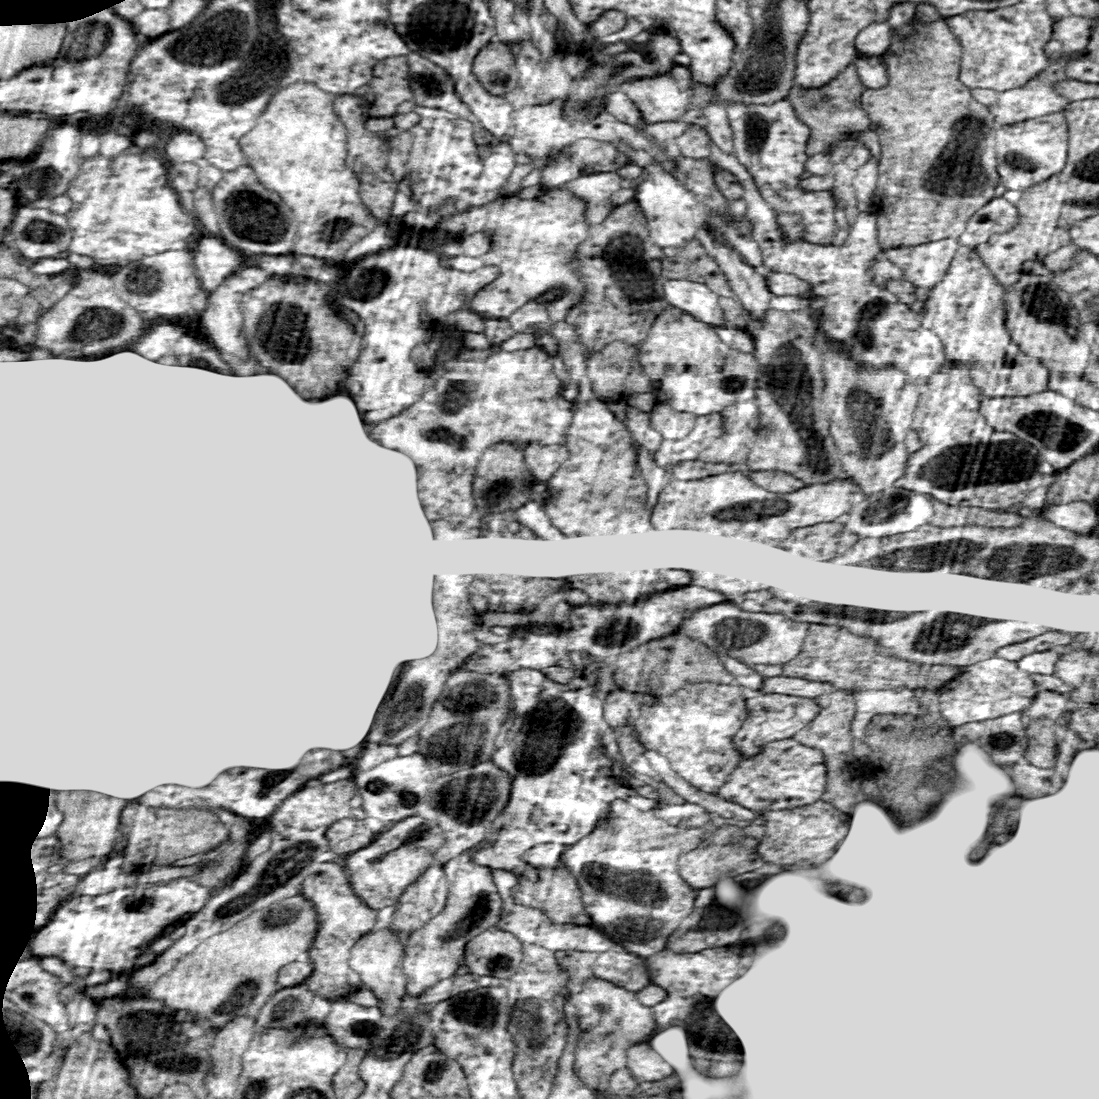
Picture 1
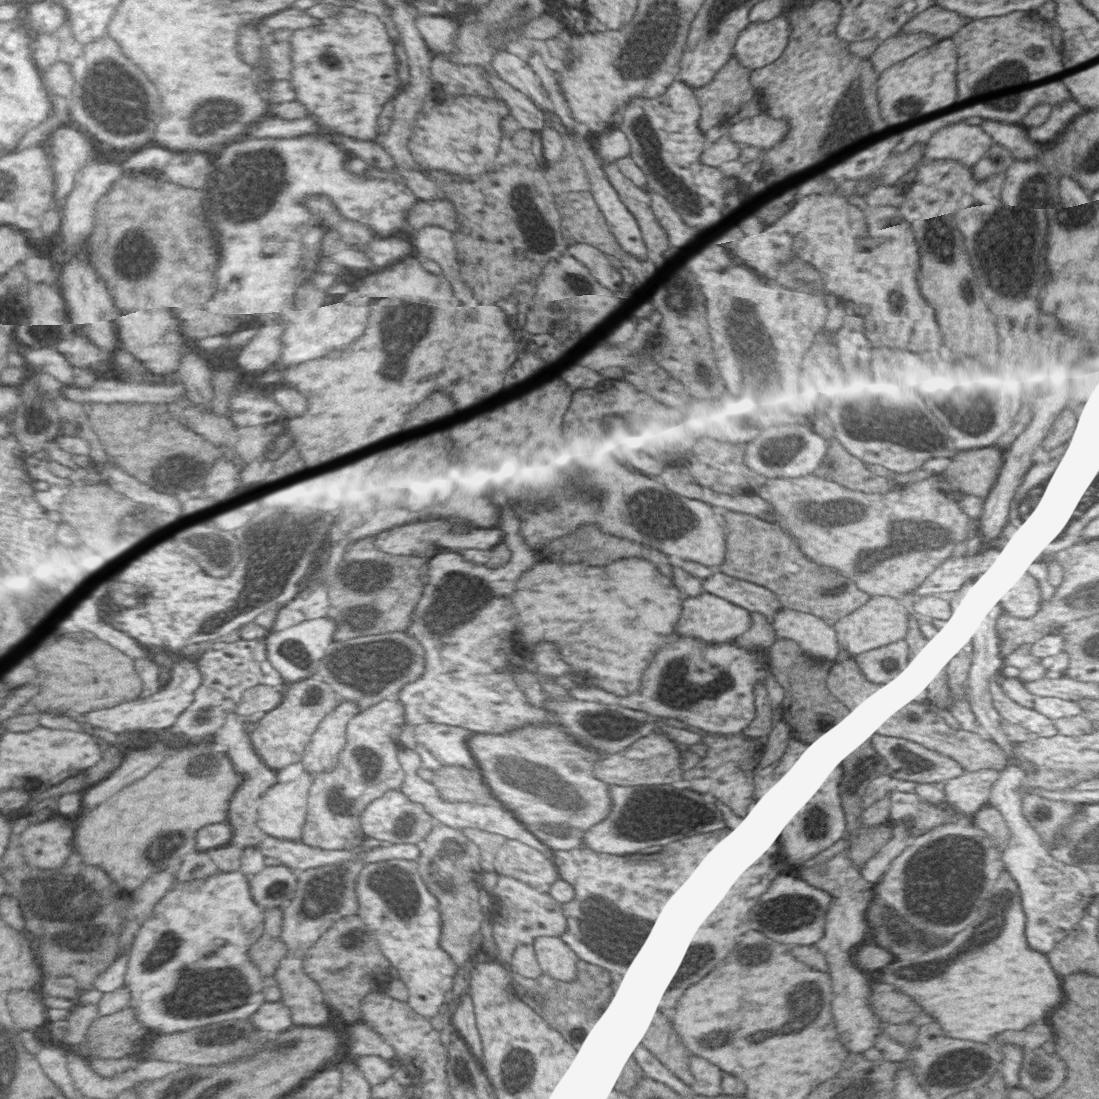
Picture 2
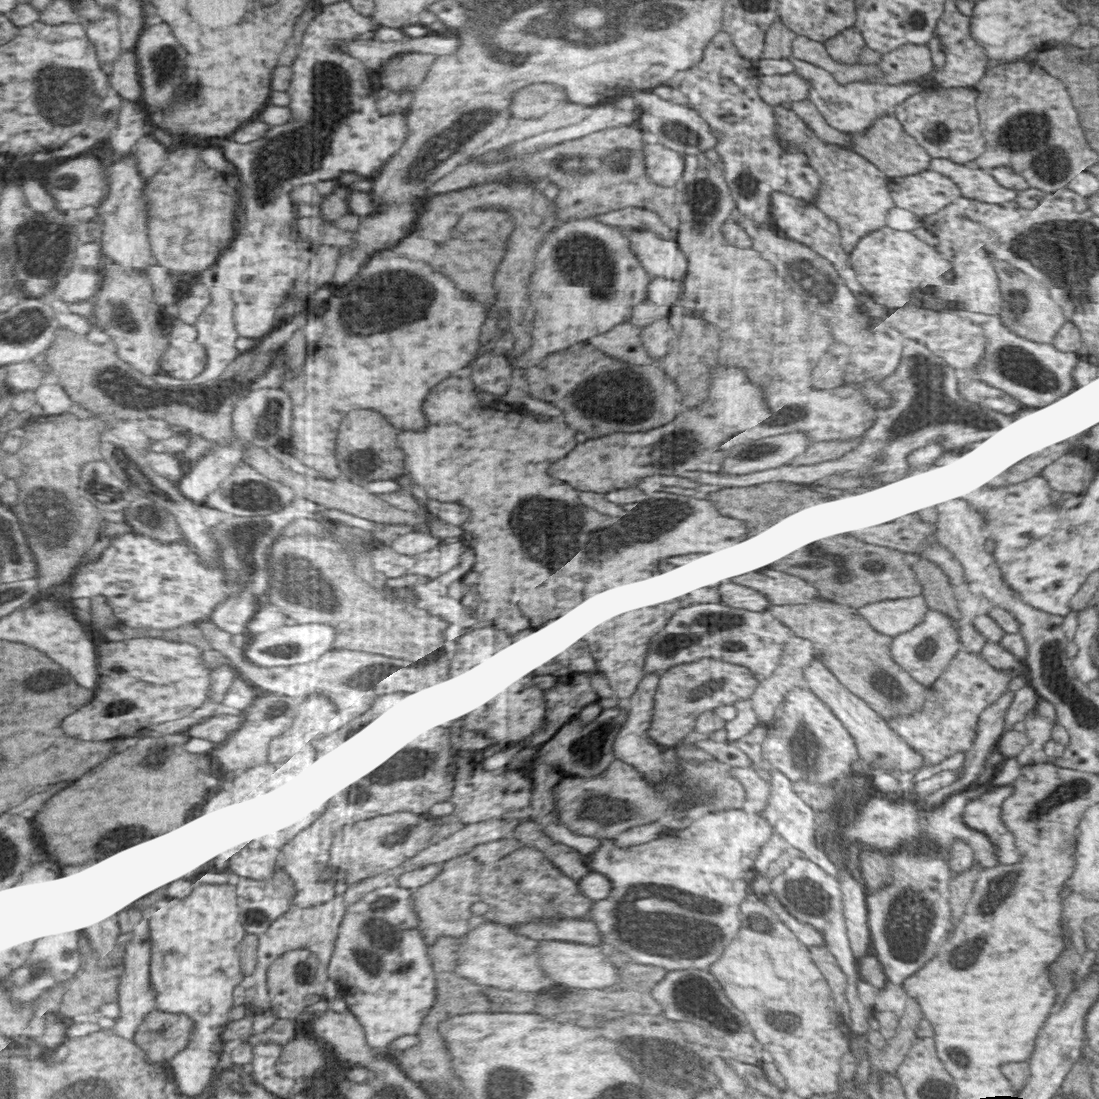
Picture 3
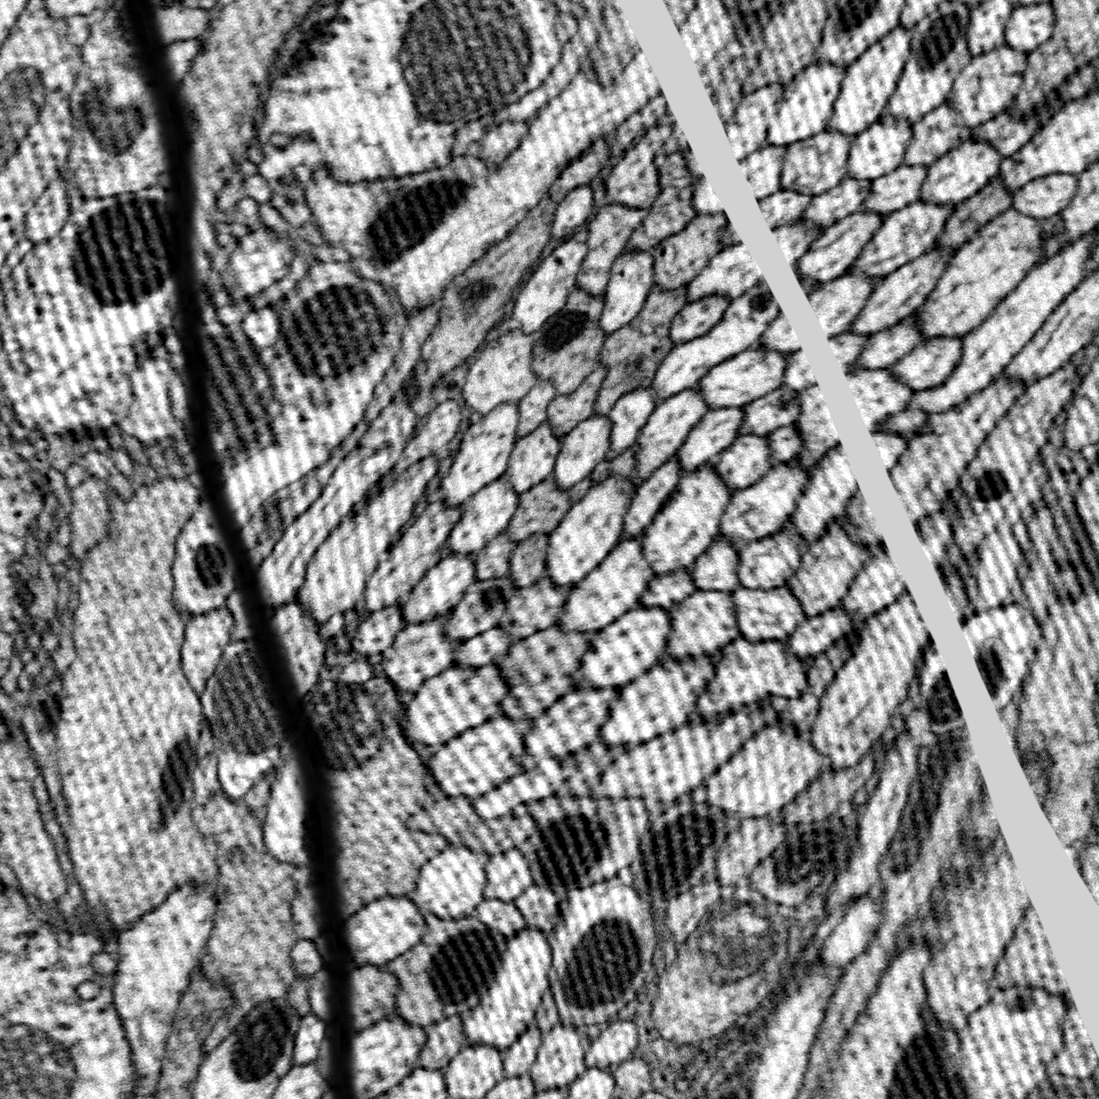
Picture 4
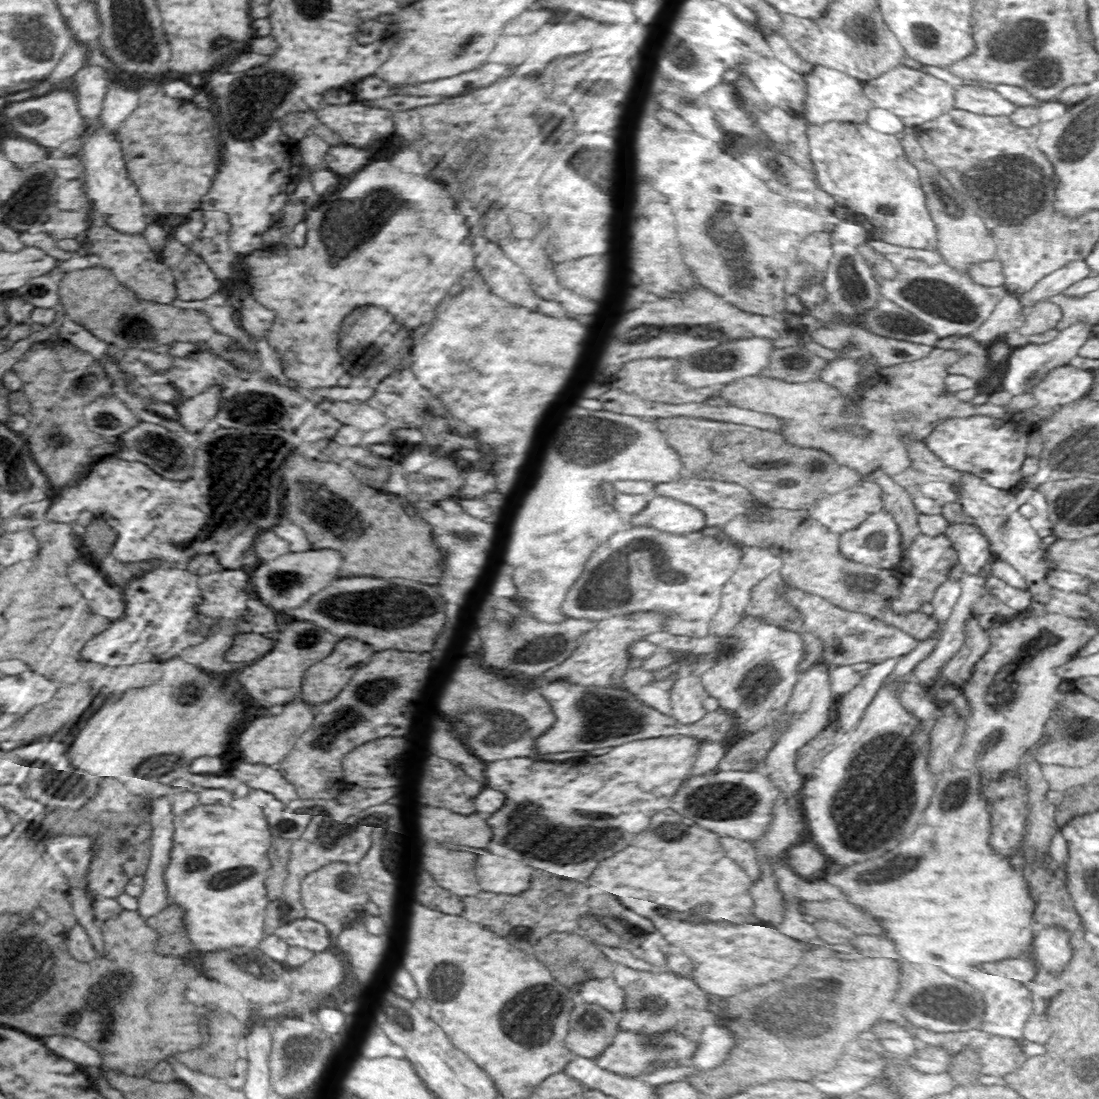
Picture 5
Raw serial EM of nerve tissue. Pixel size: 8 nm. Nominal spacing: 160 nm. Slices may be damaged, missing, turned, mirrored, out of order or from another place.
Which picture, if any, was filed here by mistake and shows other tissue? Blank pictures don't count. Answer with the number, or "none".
4

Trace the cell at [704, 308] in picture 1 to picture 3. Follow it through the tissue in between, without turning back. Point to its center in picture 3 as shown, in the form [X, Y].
[664, 258]

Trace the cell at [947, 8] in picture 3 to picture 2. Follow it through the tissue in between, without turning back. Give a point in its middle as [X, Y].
[977, 5]

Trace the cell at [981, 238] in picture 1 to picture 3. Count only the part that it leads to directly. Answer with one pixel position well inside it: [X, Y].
[924, 194]

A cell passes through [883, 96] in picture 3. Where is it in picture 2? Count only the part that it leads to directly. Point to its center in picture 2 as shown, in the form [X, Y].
[760, 131]

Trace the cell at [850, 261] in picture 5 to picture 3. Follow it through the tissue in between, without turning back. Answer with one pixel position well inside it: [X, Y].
[928, 407]

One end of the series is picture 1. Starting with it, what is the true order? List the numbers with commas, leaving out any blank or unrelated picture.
1, 2, 5, 3

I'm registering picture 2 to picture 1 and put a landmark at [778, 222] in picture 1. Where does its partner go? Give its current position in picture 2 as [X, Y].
[661, 198]

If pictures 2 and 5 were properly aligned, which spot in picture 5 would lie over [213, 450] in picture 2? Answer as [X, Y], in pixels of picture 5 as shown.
[171, 322]

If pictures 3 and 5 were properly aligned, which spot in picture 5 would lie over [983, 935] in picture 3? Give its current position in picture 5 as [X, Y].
[959, 816]

